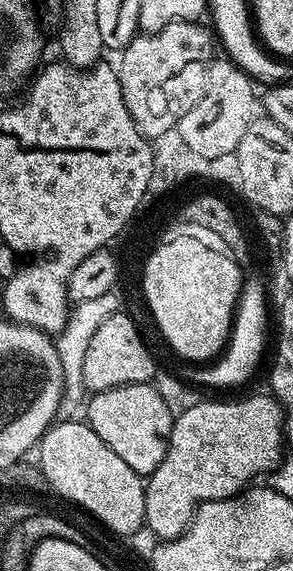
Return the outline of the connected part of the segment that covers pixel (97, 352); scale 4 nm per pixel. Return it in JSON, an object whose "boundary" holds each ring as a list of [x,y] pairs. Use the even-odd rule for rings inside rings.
{"boundary":[[[118,310],[111,318],[107,318],[83,357],[83,372],[81,383],[90,393],[102,392],[108,388],[117,388],[121,384],[148,384],[153,376],[153,356],[137,329],[137,324],[129,316],[124,316],[124,311]]]}

